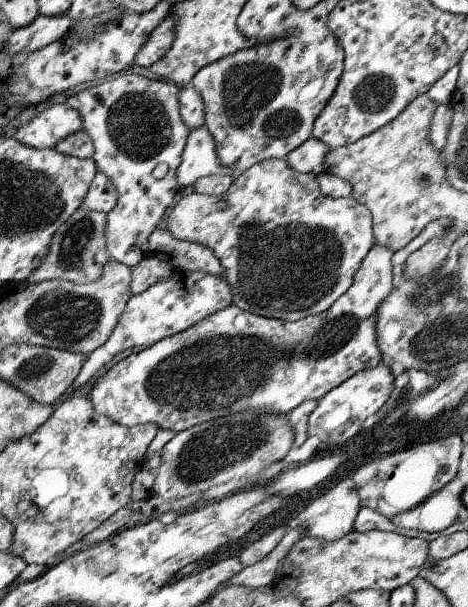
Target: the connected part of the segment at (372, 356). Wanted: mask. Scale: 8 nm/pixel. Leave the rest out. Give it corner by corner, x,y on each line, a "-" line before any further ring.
375,244
371,257
355,275
351,293
344,293
326,312
284,323
280,319
252,314
235,304
220,309
185,331
167,336
148,348
119,361
94,383
88,397
104,416
133,427
152,423
159,428
185,432
200,423
254,409
260,414
289,414
305,400
321,400
351,376
381,361
376,316
393,289
393,251

